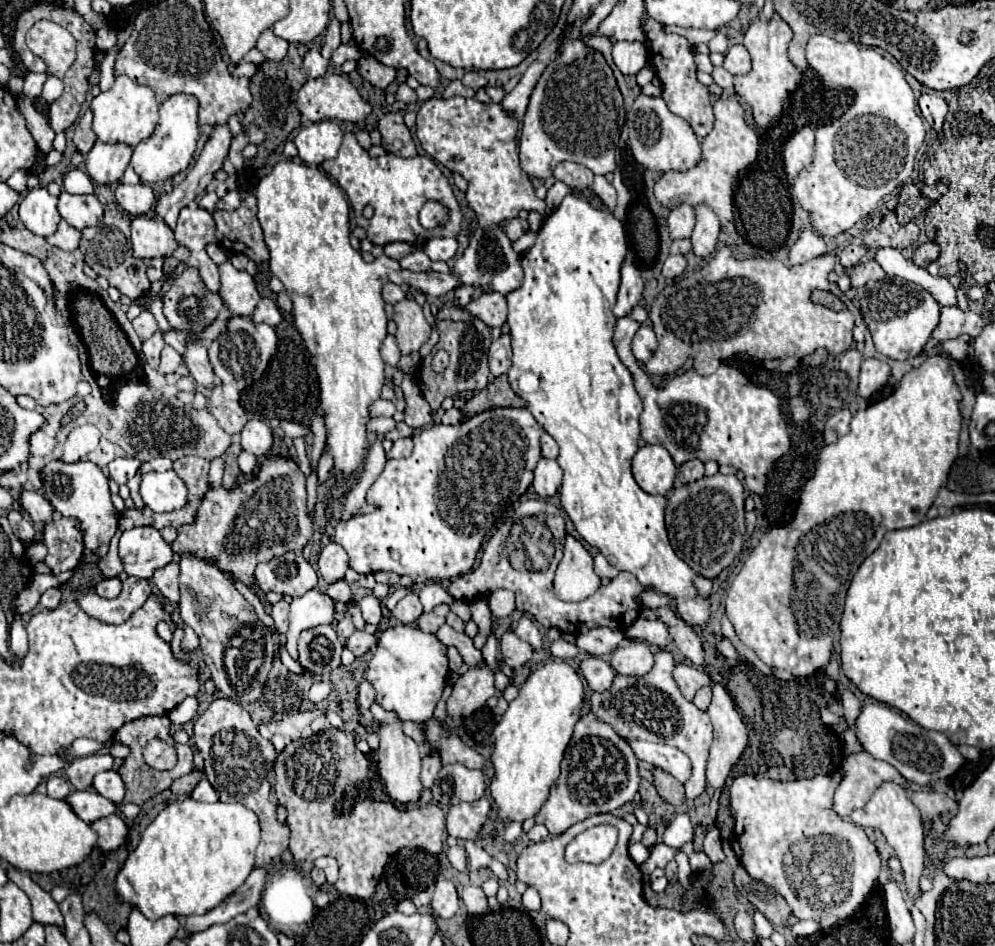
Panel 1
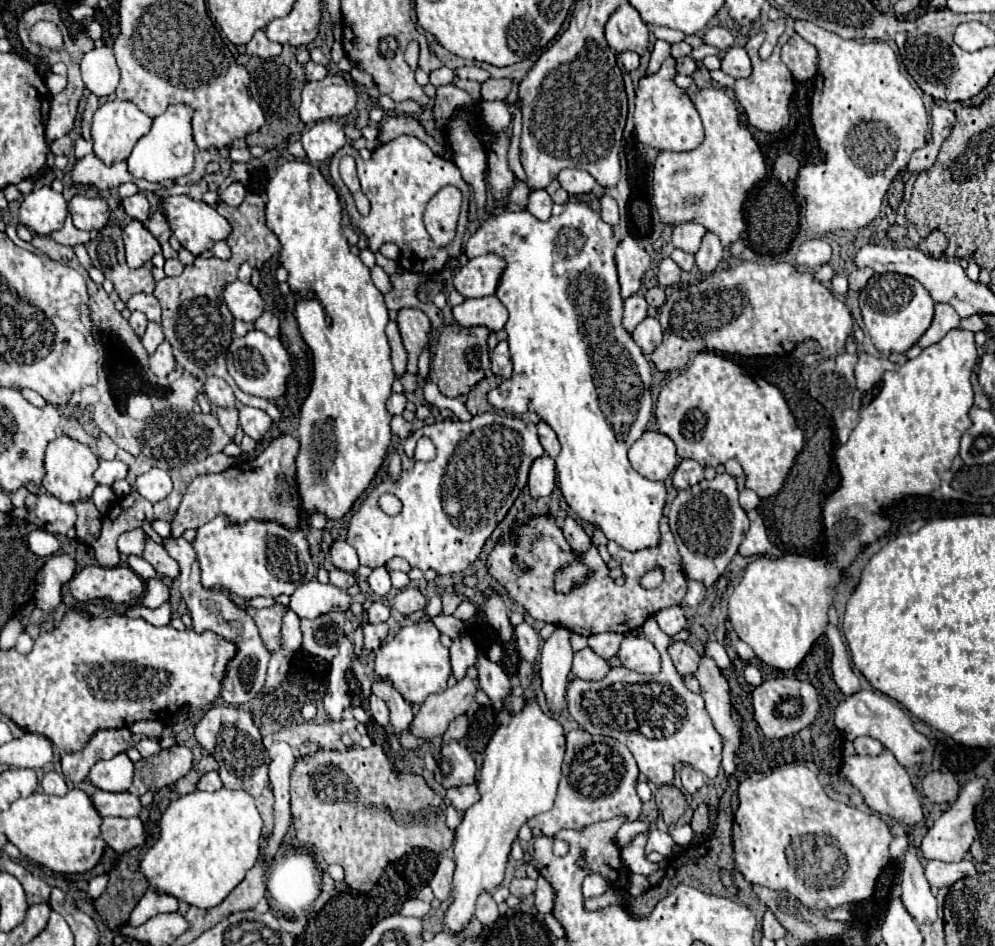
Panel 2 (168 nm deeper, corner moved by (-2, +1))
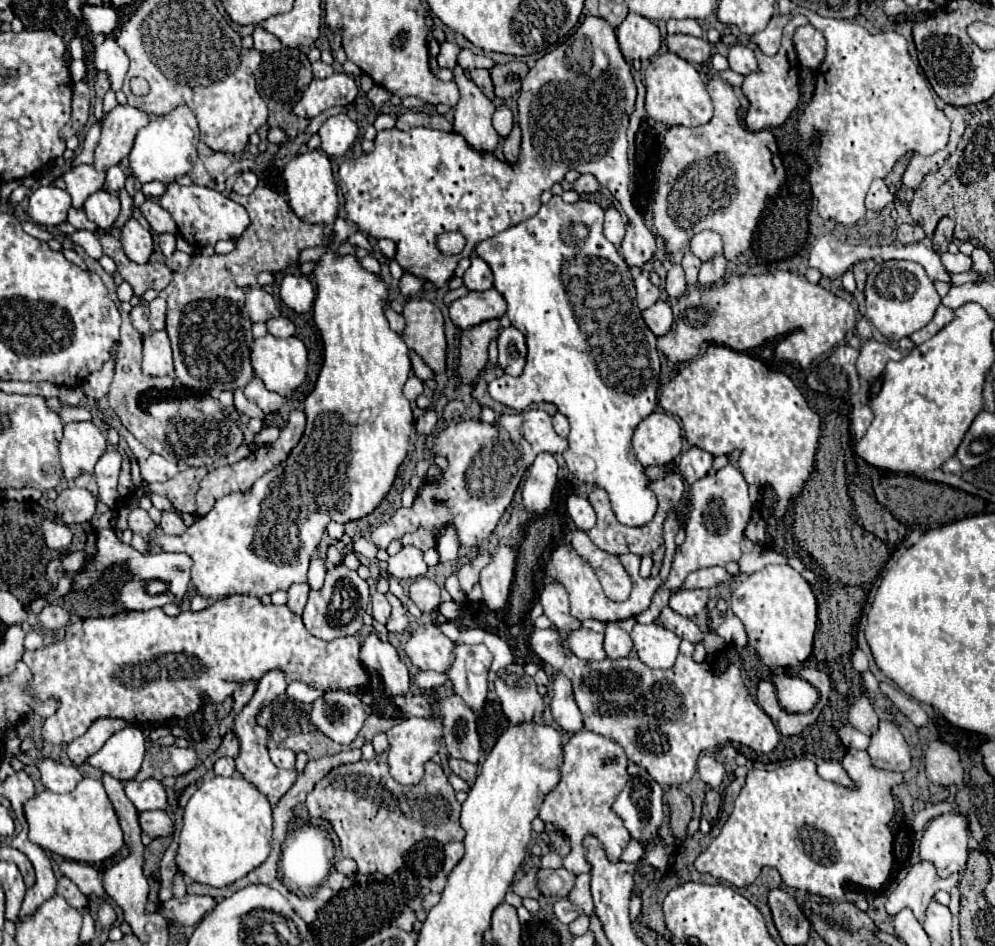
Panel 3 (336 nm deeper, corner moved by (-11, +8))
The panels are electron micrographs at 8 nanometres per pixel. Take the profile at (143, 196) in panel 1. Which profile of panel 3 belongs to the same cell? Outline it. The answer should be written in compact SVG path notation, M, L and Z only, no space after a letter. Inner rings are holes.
M146 198L146 202L140 206L142 216L146 218L146 222L150 224L150 228L158 234L162 232L172 232L176 234L176 224L172 220L172 216L154 200L154 198Z

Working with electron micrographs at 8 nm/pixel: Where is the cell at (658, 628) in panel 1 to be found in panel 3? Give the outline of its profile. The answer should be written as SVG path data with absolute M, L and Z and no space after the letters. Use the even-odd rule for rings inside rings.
M680 590L670 596L668 606L684 618L694 618L706 608L706 602L708 602L708 590Z

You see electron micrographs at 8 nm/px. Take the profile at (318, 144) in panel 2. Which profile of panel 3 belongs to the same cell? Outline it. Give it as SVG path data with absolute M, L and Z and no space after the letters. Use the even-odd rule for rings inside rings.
M340 114L340 116L328 118L320 126L318 136L322 140L320 148L328 156L344 156L358 136L358 126L346 114Z

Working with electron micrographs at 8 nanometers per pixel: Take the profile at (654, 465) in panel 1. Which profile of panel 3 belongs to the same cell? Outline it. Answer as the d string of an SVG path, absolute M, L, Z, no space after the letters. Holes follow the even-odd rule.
M654 412L634 432L632 446L642 466L664 466L682 452L682 428L666 412Z

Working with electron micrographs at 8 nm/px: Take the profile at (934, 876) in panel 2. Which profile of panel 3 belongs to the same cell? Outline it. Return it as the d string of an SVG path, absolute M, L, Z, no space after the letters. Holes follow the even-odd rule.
M918 862L912 866L912 870L906 874L906 878L896 886L896 890L890 894L886 902L886 912L890 916L896 916L902 908L910 908L914 916L924 922L924 912L928 902L938 890L950 890L958 886L958 874L940 878L936 874L936 866L932 862Z

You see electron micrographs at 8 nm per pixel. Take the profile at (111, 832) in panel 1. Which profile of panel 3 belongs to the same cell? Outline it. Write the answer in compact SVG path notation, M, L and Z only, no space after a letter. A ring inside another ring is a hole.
M162 810L140 812L140 816L138 816L138 824L140 824L142 832L148 834L150 838L168 836L168 834L172 832L172 818L170 818L168 812L162 812Z

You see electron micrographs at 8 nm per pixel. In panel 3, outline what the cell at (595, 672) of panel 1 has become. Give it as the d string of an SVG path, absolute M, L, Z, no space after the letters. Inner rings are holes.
M580 628L576 632L570 634L568 638L570 642L570 650L580 658L580 660L604 660L606 652L604 652L604 634L598 634L594 630L588 628Z

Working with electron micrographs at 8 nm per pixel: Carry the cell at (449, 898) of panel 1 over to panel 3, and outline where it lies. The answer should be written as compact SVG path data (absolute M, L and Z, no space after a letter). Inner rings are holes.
M462 842L446 844L446 846L444 846L444 854L446 854L446 858L444 858L444 872L450 874L452 868L454 868L454 866L462 860L462 856L464 856L464 844L462 844Z

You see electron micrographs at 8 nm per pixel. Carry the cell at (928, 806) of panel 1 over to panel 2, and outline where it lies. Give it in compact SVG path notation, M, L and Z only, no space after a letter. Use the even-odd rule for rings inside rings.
M931 771L923 777L923 793L933 803L953 803L959 795L959 785L951 771Z

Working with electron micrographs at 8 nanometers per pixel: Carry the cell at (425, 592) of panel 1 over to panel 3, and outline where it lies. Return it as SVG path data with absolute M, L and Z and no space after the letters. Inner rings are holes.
M312 558L306 584L310 586L310 590L320 590L324 586L324 560Z

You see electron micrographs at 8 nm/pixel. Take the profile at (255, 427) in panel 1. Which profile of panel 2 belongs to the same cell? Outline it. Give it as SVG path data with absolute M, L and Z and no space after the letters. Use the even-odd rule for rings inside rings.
M241 405L239 417L241 417L241 427L243 427L245 435L249 435L255 441L259 441L271 425L271 417L263 409L257 409L257 407Z

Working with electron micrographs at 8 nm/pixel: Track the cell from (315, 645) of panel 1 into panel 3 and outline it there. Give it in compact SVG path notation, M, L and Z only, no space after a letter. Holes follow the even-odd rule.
M342 564L326 574L326 582L322 590L310 592L308 604L302 614L304 626L312 636L320 640L336 640L342 636L354 636L362 628L362 616L368 608L368 600L370 600L368 584L354 570L348 570Z

